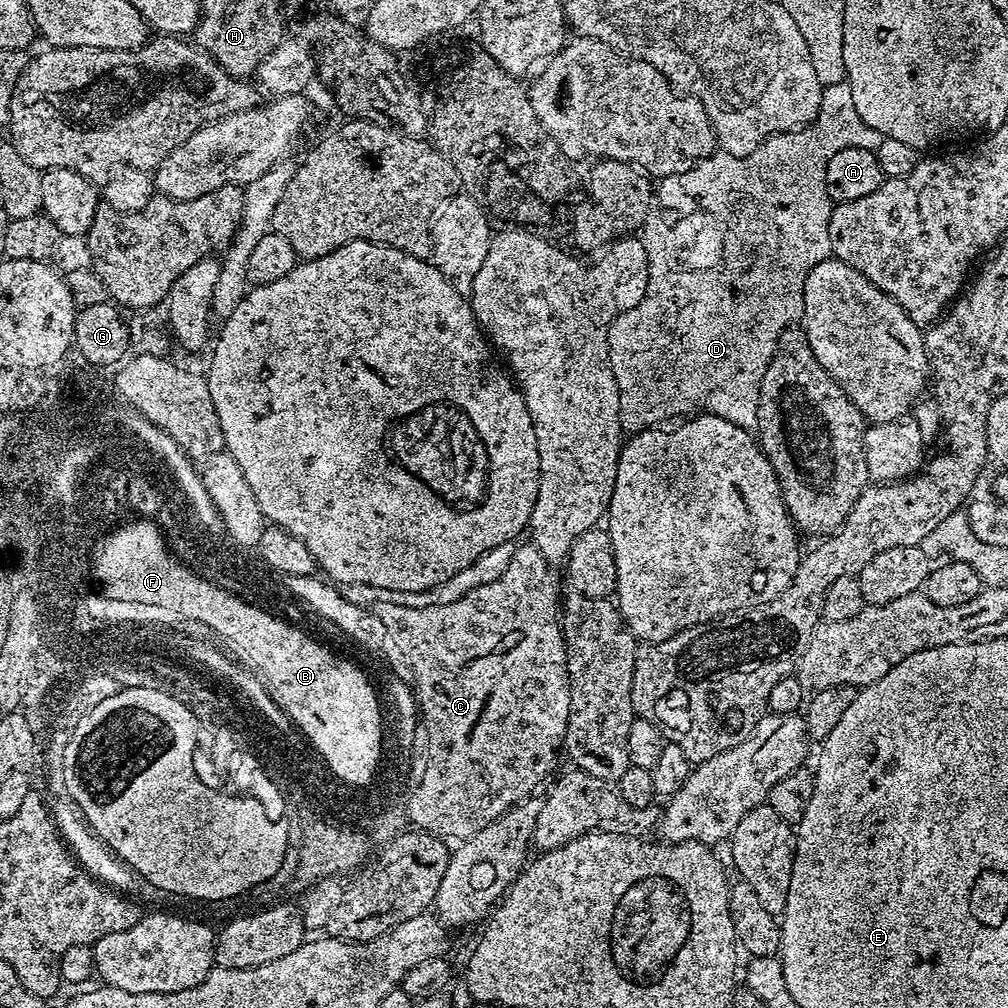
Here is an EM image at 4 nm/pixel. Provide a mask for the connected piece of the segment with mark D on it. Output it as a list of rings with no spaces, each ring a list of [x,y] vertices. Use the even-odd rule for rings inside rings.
[[[848,83],[830,84],[822,91],[820,109],[818,110],[815,120],[813,120],[811,124],[799,130],[779,132],[777,136],[772,136],[766,142],[762,142],[762,146],[758,146],[758,150],[754,150],[754,154],[750,154],[749,156],[732,156],[729,152],[717,150],[713,152],[712,155],[707,156],[704,160],[699,160],[690,170],[682,170],[682,174],[670,174],[669,176],[659,177],[658,183],[654,188],[654,203],[650,209],[646,227],[642,232],[642,239],[646,246],[646,254],[648,255],[648,285],[646,286],[646,294],[642,298],[642,302],[638,302],[638,306],[634,306],[634,310],[626,310],[626,314],[622,314],[613,322],[610,326],[610,334],[608,335],[608,357],[610,358],[610,366],[612,367],[612,373],[614,374],[614,382],[618,386],[618,394],[620,395],[620,422],[629,433],[635,434],[637,432],[643,432],[646,428],[654,428],[663,425],[662,422],[667,416],[681,415],[680,417],[683,417],[685,414],[692,414],[697,410],[704,409],[707,409],[713,416],[721,416],[722,418],[729,420],[734,426],[738,426],[739,428],[747,428],[749,430],[755,429],[756,419],[758,418],[758,394],[760,393],[760,387],[762,386],[762,374],[766,374],[766,366],[770,366],[770,362],[774,358],[776,347],[780,341],[780,335],[783,332],[787,332],[790,326],[795,325],[797,321],[803,317],[804,291],[806,290],[806,278],[810,274],[810,270],[818,262],[827,260],[832,256],[830,240],[820,240],[820,236],[816,236],[816,224],[808,224],[808,228],[812,228],[812,232],[808,232],[808,236],[796,238],[794,230],[786,230],[788,224],[784,224],[784,228],[780,226],[778,206],[770,206],[770,204],[820,204],[820,212],[832,212],[834,201],[828,197],[828,191],[826,190],[826,166],[828,165],[828,160],[834,158],[834,154],[838,154],[838,150],[846,150],[847,148],[871,148],[874,150],[883,142],[884,138],[885,137],[881,132],[874,130],[870,126],[866,126],[866,122],[862,122],[862,117],[858,115],[858,110],[854,107],[854,94],[850,90]]]

